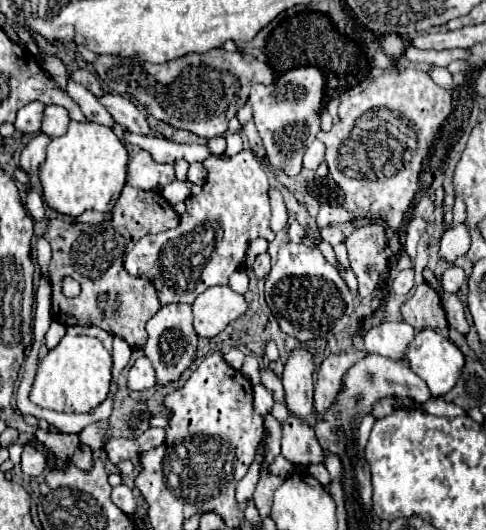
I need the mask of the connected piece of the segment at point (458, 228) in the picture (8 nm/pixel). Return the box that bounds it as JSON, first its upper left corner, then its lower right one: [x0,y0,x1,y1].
[440,223,470,263]

